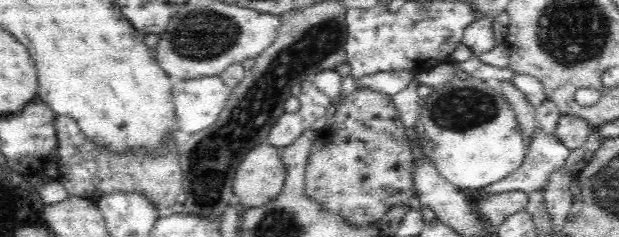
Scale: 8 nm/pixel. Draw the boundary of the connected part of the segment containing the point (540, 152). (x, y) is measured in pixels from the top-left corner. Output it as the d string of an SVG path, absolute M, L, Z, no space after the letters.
M538 128L532 136L520 167L502 181L497 181L480 191L485 195L538 192L549 182L555 171L565 167L571 152L555 135L546 135Z

